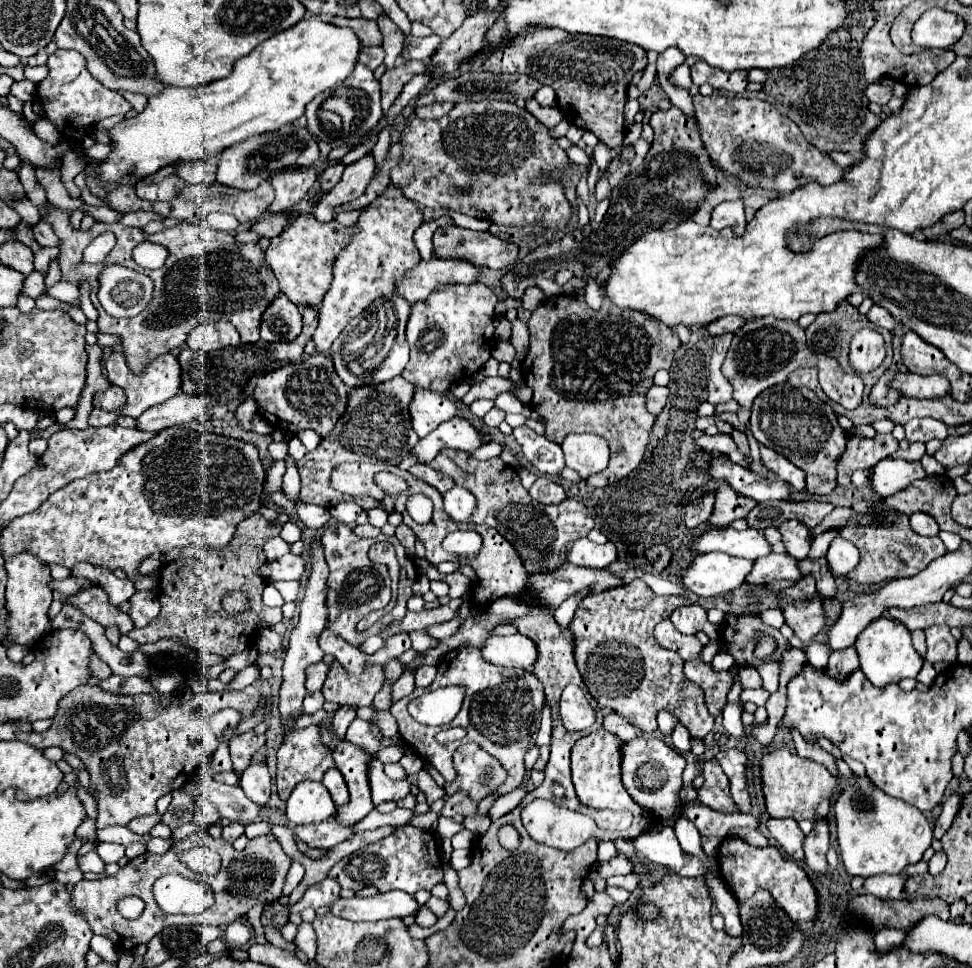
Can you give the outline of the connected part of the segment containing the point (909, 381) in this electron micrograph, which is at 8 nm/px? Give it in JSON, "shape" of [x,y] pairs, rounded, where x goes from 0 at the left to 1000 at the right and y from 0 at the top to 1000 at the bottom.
{"shape":[[[939,384],[923,386],[917,395],[919,401],[927,405],[927,409],[939,409],[939,411],[970,411],[978,407],[976,393],[968,386],[958,388],[945,388]]]}

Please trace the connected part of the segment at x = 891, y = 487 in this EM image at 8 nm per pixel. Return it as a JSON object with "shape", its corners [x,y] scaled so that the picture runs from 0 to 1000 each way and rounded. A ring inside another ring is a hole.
{"shape":[[[910,473],[904,475],[894,486],[896,506],[906,512],[908,517],[931,506],[937,498],[952,494],[952,486],[948,477],[931,477],[925,473]]]}

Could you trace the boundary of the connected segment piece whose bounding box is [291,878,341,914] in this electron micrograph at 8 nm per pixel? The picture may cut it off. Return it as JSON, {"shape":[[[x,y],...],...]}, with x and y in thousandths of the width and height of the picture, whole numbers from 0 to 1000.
{"shape":[[[334,907],[322,915],[318,915],[318,919],[314,921],[314,926],[301,936],[299,942],[310,942],[312,938],[330,938],[330,936],[338,936],[343,934],[343,930],[349,928],[349,919],[351,915],[341,909],[341,907]]]}

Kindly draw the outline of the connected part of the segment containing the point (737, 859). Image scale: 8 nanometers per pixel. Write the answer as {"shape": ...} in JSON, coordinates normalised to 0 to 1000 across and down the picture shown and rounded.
{"shape":[[[746,866],[740,876],[740,893],[742,893],[742,905],[752,915],[754,924],[760,930],[769,930],[779,921],[779,917],[791,919],[799,934],[808,938],[808,942],[816,948],[816,952],[826,955],[832,950],[838,950],[841,944],[841,924],[828,903],[826,897],[822,897],[818,890],[810,890],[803,886],[801,878],[787,878],[771,874],[764,868],[750,868]]]}

